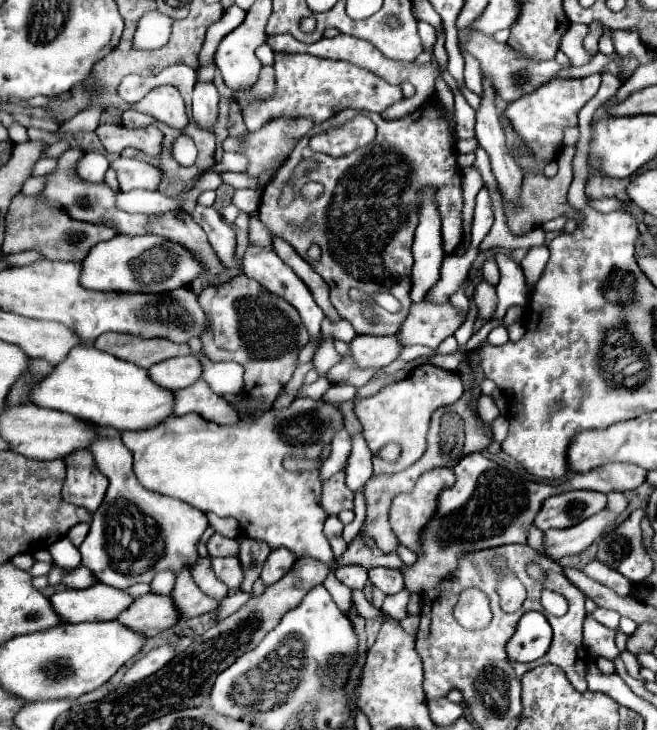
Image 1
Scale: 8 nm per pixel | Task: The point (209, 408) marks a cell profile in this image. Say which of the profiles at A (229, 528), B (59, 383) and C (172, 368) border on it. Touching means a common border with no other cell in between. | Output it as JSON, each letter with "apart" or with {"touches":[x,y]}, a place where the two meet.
{"A":"apart","B":{"touches":[174,403]},"C":{"touches":[189,385]}}

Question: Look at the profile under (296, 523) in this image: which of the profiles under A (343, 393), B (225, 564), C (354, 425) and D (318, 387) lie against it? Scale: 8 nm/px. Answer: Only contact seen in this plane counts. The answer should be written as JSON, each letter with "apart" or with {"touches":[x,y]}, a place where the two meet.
{"A":{"touches":[330,402]},"B":"apart","C":{"touches":[343,414]},"D":{"touches":[311,398]}}

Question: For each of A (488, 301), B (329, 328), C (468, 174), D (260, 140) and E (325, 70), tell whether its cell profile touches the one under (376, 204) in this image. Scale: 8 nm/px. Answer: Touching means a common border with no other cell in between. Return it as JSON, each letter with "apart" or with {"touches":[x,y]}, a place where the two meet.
{"A":"apart","B":{"touches":[350,323]},"C":{"touches":[461,211]},"D":{"touches":[297,143]},"E":{"touches":[349,108]}}

